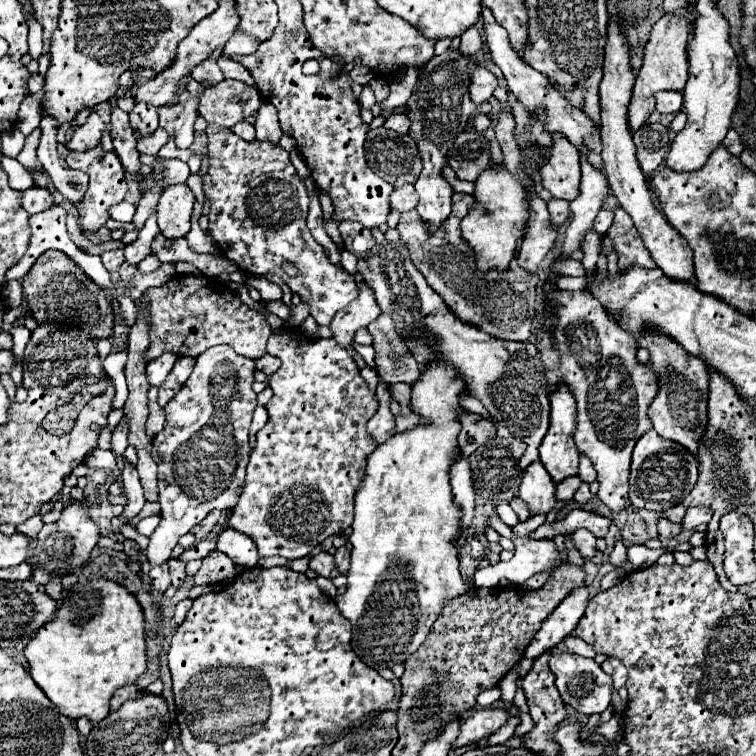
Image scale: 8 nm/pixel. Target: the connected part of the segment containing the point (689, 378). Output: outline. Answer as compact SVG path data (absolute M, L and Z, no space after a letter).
M648 332L644 336L638 336L638 342L650 352L650 366L660 378L660 392L648 410L654 430L662 438L674 440L676 444L698 456L698 442L700 436L704 436L704 428L708 426L708 366L702 360L688 356L668 336Z

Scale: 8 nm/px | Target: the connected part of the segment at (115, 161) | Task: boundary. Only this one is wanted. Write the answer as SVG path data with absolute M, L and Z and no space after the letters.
M96 146L96 148L86 150L86 152L68 152L64 162L68 164L68 168L84 170L90 176L90 186L88 186L84 198L80 200L80 204L76 204L76 210L80 214L82 230L88 232L88 234L94 234L110 220L108 206L118 204L118 202L124 200L124 196L128 192L126 172L124 172L124 168L120 168L120 158L114 152L104 152L102 146Z

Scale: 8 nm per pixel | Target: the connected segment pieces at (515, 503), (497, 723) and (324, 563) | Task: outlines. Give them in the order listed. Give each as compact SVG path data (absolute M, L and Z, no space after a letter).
M516 496L516 498L512 498L512 500L510 500L510 506L514 508L514 512L518 514L518 518L520 518L522 522L534 516L532 512L528 512L528 506L524 504L524 500L520 500L520 496Z
M498 708L498 710L474 710L470 718L460 722L460 736L456 738L456 744L452 744L452 750L460 748L460 746L470 746L480 742L482 738L492 736L504 722L508 720L506 710Z
M320 552L310 560L310 568L324 578L336 578L340 572L334 566L334 558L328 552Z

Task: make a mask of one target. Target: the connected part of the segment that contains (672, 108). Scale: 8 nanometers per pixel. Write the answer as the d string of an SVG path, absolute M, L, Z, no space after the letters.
M656 92L656 110L660 114L674 114L682 108L682 92Z

